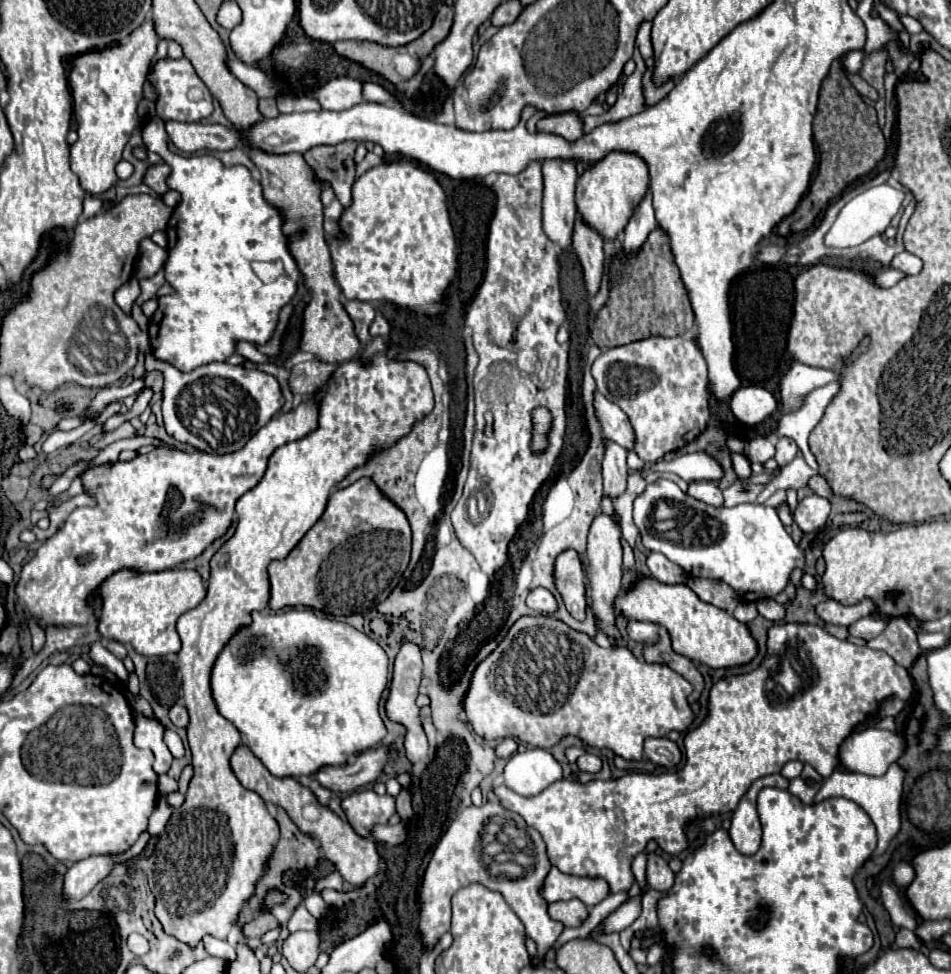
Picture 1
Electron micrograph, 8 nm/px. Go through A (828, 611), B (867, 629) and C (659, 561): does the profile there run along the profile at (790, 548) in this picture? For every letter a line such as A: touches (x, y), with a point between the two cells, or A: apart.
A: apart
B: apart
C: touches (671, 561)

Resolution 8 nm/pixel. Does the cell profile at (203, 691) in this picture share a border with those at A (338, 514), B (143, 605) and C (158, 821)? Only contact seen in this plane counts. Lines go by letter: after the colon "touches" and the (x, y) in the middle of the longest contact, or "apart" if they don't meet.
A: touches (295, 545)
B: touches (184, 613)
C: touches (164, 826)

